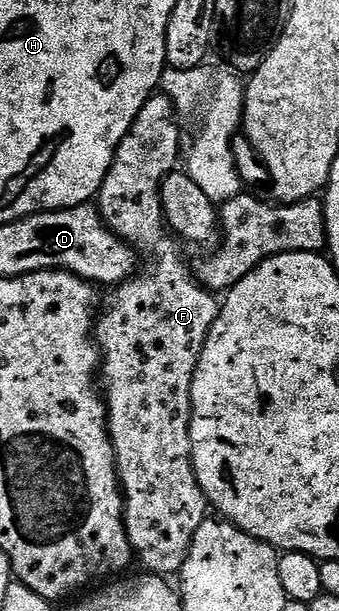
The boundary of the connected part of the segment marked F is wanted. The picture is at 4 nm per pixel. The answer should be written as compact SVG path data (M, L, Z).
M159 91L150 97L141 107L137 119L129 127L129 131L121 139L121 143L115 149L115 158L107 177L103 180L97 194L97 208L103 223L111 232L116 233L121 240L127 242L140 258L148 261L147 273L140 272L134 279L125 281L121 285L114 286L110 290L111 298L107 306L102 306L101 316L98 318L93 334L101 354L101 392L107 402L107 427L111 435L111 442L115 448L115 466L119 468L119 484L123 491L123 526L127 528L127 542L131 545L134 556L144 565L151 575L175 575L183 568L185 559L189 555L189 547L193 543L193 535L197 535L197 527L201 527L203 521L208 520L209 506L207 496L201 491L197 483L195 468L191 465L191 388L193 387L193 375L197 371L197 363L201 359L201 351L205 347L205 339L213 327L213 323L219 314L220 302L216 294L203 288L199 284L196 274L183 262L179 254L180 246L169 236L163 220L163 204L161 203L161 187L166 177L176 172L181 161L181 141L179 145L179 133L181 137L181 121L175 111L175 105L166 93Z

